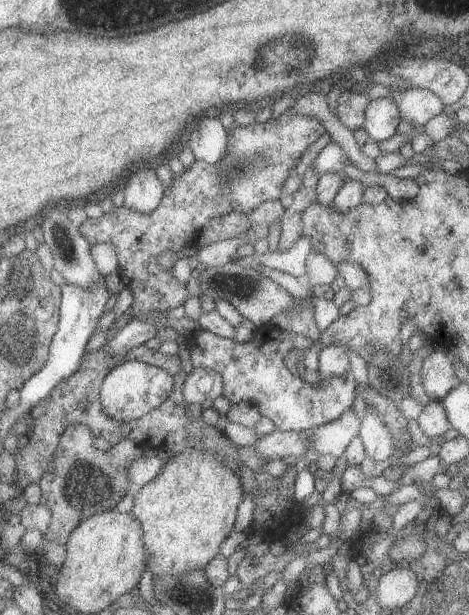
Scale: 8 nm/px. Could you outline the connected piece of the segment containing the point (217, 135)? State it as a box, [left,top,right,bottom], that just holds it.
[189,116,231,165]

